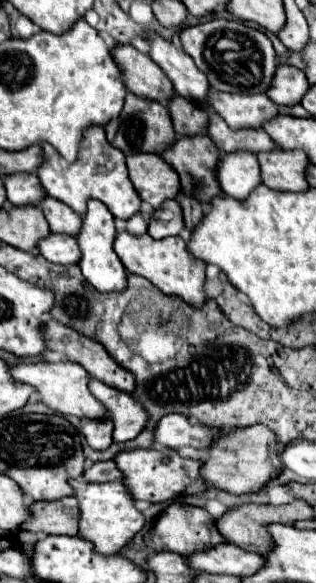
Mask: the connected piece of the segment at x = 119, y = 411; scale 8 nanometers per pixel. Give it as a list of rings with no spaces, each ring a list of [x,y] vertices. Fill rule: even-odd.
[[[90,378],[90,392],[102,406],[106,408],[110,420],[114,422],[112,438],[114,442],[126,442],[138,436],[142,426],[146,424],[146,412],[128,392],[110,388],[96,378]]]

